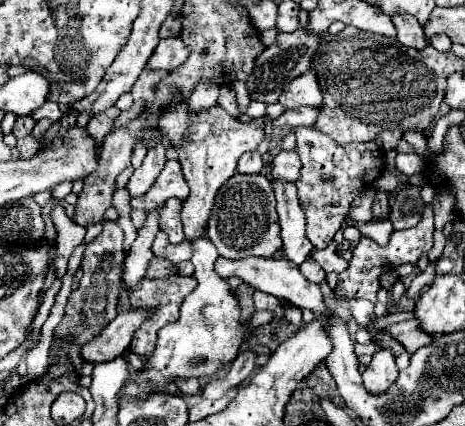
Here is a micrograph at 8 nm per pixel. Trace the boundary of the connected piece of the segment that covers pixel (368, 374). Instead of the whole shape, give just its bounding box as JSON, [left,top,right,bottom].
[363,349,399,393]

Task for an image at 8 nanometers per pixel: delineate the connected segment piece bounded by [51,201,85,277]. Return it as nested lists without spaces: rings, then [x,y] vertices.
[[[55,201],[55,207],[51,211],[51,221],[57,229],[57,249],[55,249],[57,277],[63,277],[67,273],[67,261],[73,249],[85,239],[85,229],[67,217],[61,201]]]

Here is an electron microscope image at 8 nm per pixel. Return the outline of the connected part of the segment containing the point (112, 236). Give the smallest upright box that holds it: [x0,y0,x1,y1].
[55,221,125,345]

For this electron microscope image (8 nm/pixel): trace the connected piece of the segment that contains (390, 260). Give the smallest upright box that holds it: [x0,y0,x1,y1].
[335,207,433,303]

